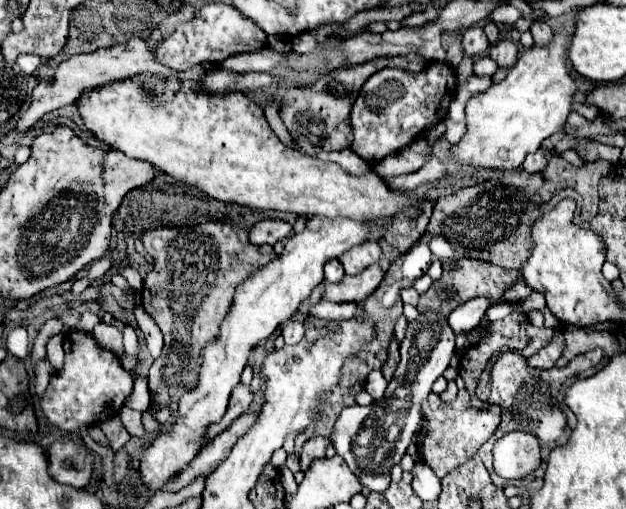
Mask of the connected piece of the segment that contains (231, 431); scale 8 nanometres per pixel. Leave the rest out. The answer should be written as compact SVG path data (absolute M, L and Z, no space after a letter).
M260 409L254 413L244 413L240 415L226 431L222 431L220 435L216 435L196 457L196 461L190 463L188 469L184 469L180 475L176 475L174 483L170 487L166 487L164 491L168 493L176 493L182 487L186 487L196 475L200 473L210 473L214 471L229 456L232 448L236 445L236 441L246 435L246 431L258 421Z

